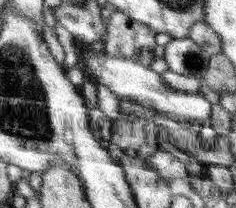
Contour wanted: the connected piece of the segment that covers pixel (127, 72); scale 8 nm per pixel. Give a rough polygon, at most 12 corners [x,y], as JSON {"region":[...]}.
{"region":[[79,49],[87,79],[199,127],[204,95],[174,90],[150,66]]}

